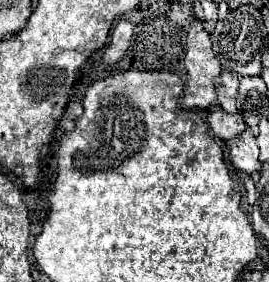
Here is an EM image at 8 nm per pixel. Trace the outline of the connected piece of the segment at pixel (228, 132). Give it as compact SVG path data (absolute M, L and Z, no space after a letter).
M219 104L211 106L211 114L209 114L207 122L209 122L213 134L223 142L235 140L243 130L247 130L247 124L243 122L241 114L227 114Z

